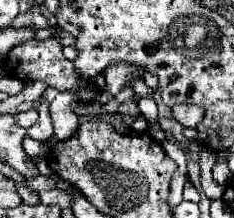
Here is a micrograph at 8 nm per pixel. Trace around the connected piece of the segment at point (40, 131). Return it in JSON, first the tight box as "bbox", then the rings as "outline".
{"bbox":[27,101,53,141],"outline":[[[41,101],[39,105],[39,121],[27,129],[27,135],[35,141],[49,141],[53,139],[53,123],[49,117],[49,103]]]}

